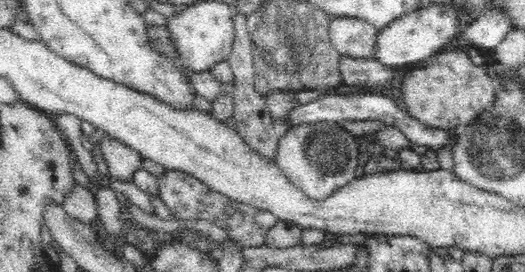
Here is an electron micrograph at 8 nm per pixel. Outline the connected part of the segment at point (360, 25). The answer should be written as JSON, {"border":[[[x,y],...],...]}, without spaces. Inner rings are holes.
{"border":[[[333,17],[329,23],[330,44],[340,55],[373,59],[379,30],[370,22],[351,17]]]}

